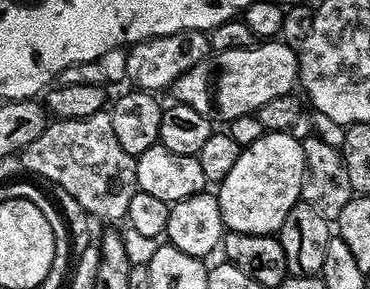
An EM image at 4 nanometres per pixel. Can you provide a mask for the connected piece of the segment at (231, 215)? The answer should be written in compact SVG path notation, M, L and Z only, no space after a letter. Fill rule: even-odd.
M266 132L259 142L251 142L251 146L242 148L239 158L235 161L235 167L228 172L227 178L219 182L221 189L216 189L215 195L226 229L231 232L243 234L263 234L271 236L280 233L283 226L283 218L291 214L291 210L301 200L301 188L305 185L305 155L301 141L294 138L288 132Z

